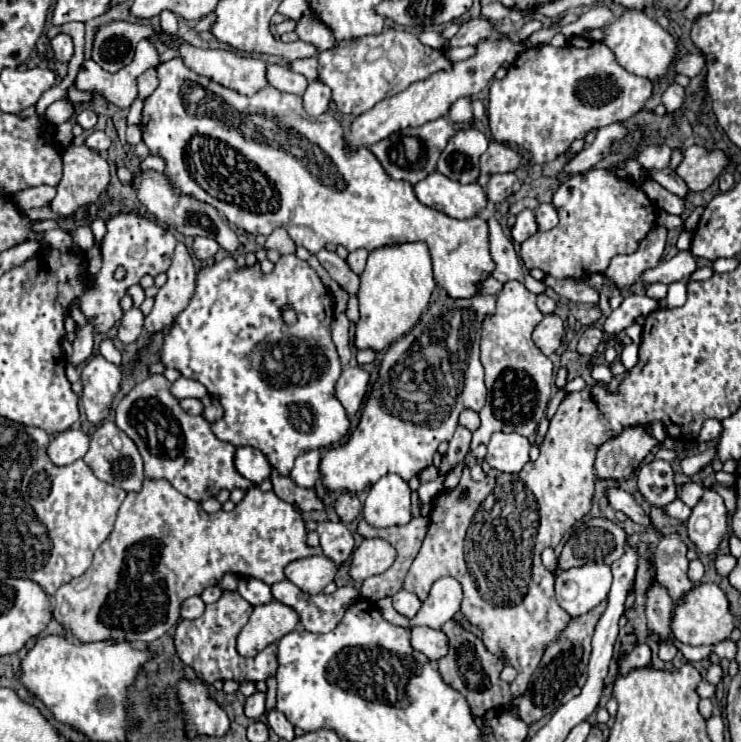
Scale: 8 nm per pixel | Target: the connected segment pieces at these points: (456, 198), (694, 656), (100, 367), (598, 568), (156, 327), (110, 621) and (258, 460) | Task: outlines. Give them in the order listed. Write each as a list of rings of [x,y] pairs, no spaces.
[[[431,172],[425,180],[417,182],[415,194],[417,194],[419,202],[423,202],[425,206],[431,206],[431,208],[435,208],[435,210],[439,210],[451,218],[473,218],[487,206],[487,196],[477,182],[457,184],[457,180],[449,180],[441,172]]]
[[[673,640],[675,642],[675,646],[683,652],[683,656],[689,660],[689,662],[695,662],[695,660],[703,660],[705,656],[709,656],[711,652],[713,652],[713,648],[709,648],[709,646],[685,646],[685,644],[681,644],[681,642],[677,642],[677,640]]]
[[[101,354],[91,356],[81,368],[81,406],[89,422],[99,424],[107,418],[109,404],[121,386],[121,370]]]
[[[585,564],[571,568],[555,578],[555,592],[559,606],[571,616],[583,616],[593,610],[611,586],[611,568],[607,564]]]
[[[177,244],[171,266],[167,270],[167,276],[169,276],[167,282],[159,288],[159,292],[155,296],[155,306],[153,306],[151,314],[145,316],[143,328],[149,334],[157,334],[157,332],[169,328],[169,324],[173,324],[173,320],[187,308],[187,304],[193,296],[197,268],[195,268],[193,256],[185,248],[185,244]]]
[[[145,478],[143,488],[139,492],[129,492],[123,500],[115,520],[113,538],[109,534],[97,548],[87,572],[55,592],[53,616],[67,634],[81,642],[115,638],[149,644],[177,624],[179,608],[185,598],[199,596],[205,588],[217,586],[225,574],[257,578],[271,586],[285,578],[283,570],[289,562],[317,554],[321,554],[321,548],[305,544],[305,524],[300,511],[281,500],[275,492],[263,492],[253,486],[233,512],[219,510],[209,514],[199,502],[177,492],[167,480]]]
[[[241,446],[235,452],[235,466],[241,476],[249,478],[255,484],[261,484],[269,478],[271,466],[265,458],[265,454],[253,446]]]

